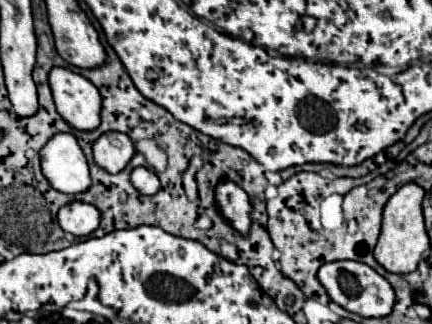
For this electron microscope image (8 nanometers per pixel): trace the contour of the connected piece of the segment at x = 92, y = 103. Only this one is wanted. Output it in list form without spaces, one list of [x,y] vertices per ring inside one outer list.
[[[53,67],[53,71],[49,71],[49,87],[59,115],[71,127],[91,131],[99,125],[101,95],[89,79],[67,67]]]

